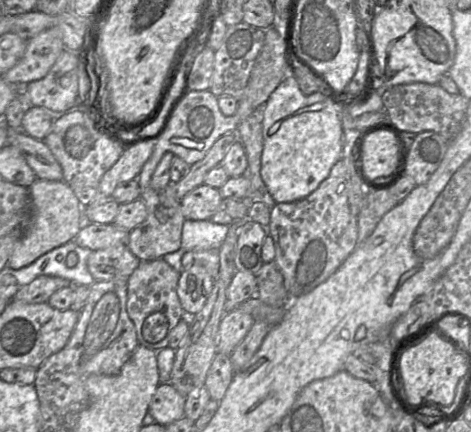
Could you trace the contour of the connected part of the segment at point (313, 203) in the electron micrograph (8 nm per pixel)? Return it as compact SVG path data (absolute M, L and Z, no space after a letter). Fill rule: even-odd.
M340 159L329 176L307 197L272 207L268 234L274 241L274 261L283 275L289 299L307 294L326 281L357 247L357 217L350 210L349 190L349 172Z

